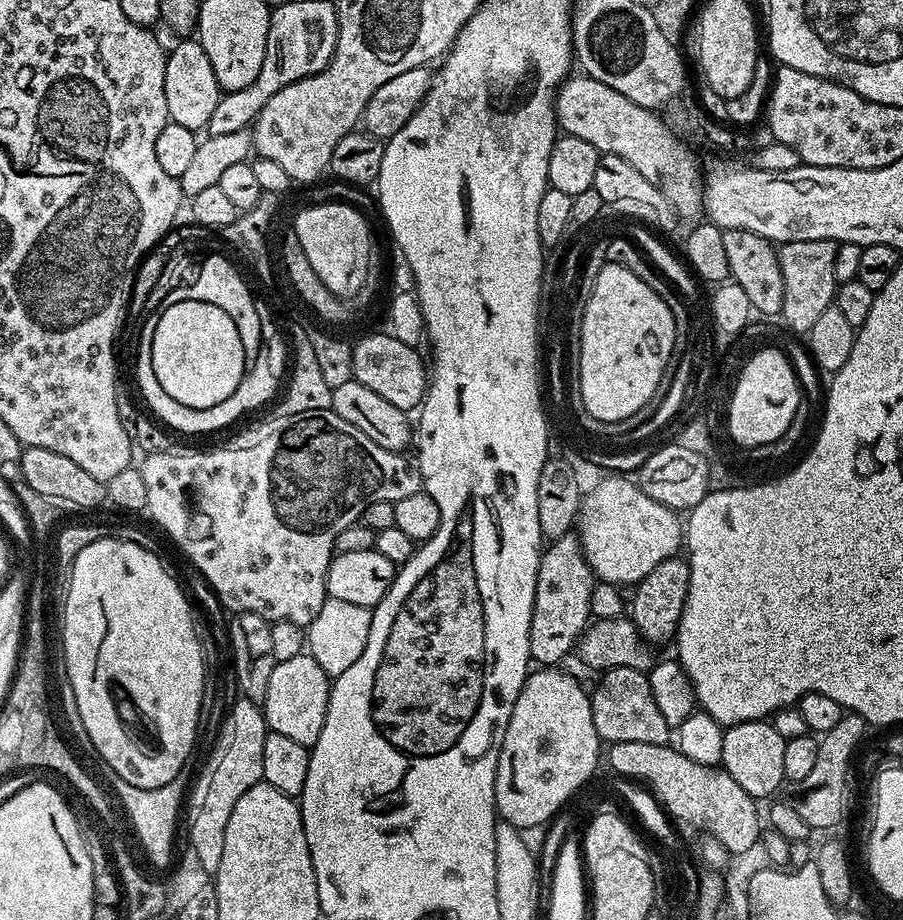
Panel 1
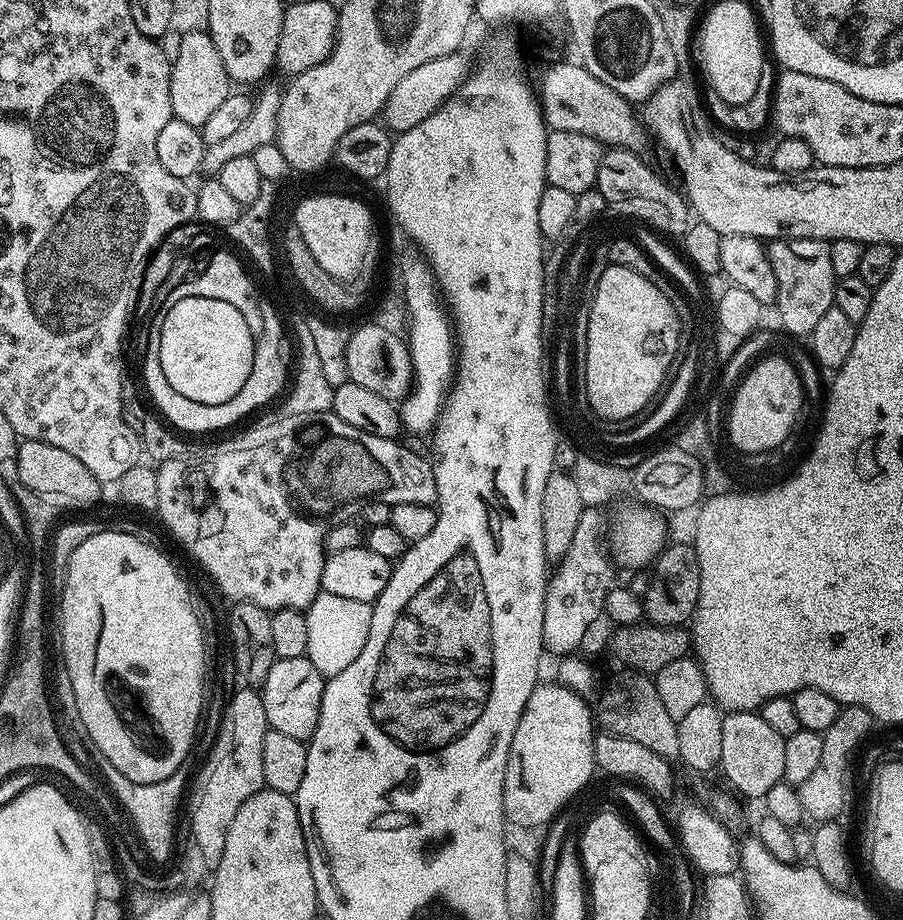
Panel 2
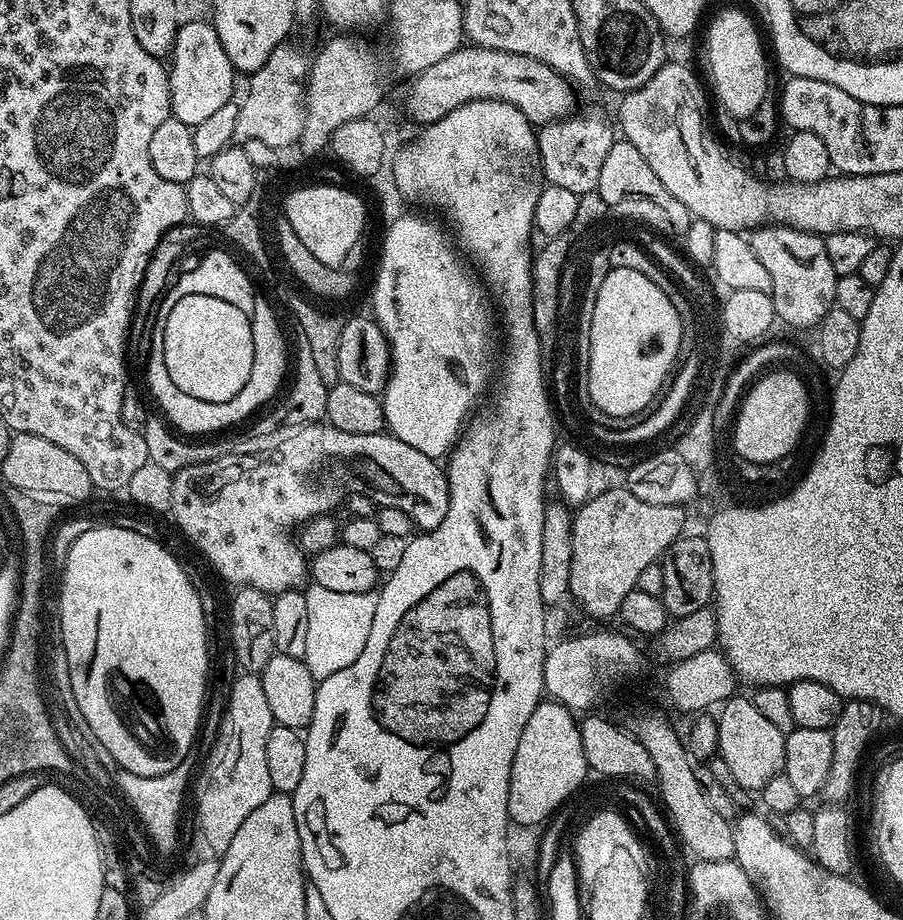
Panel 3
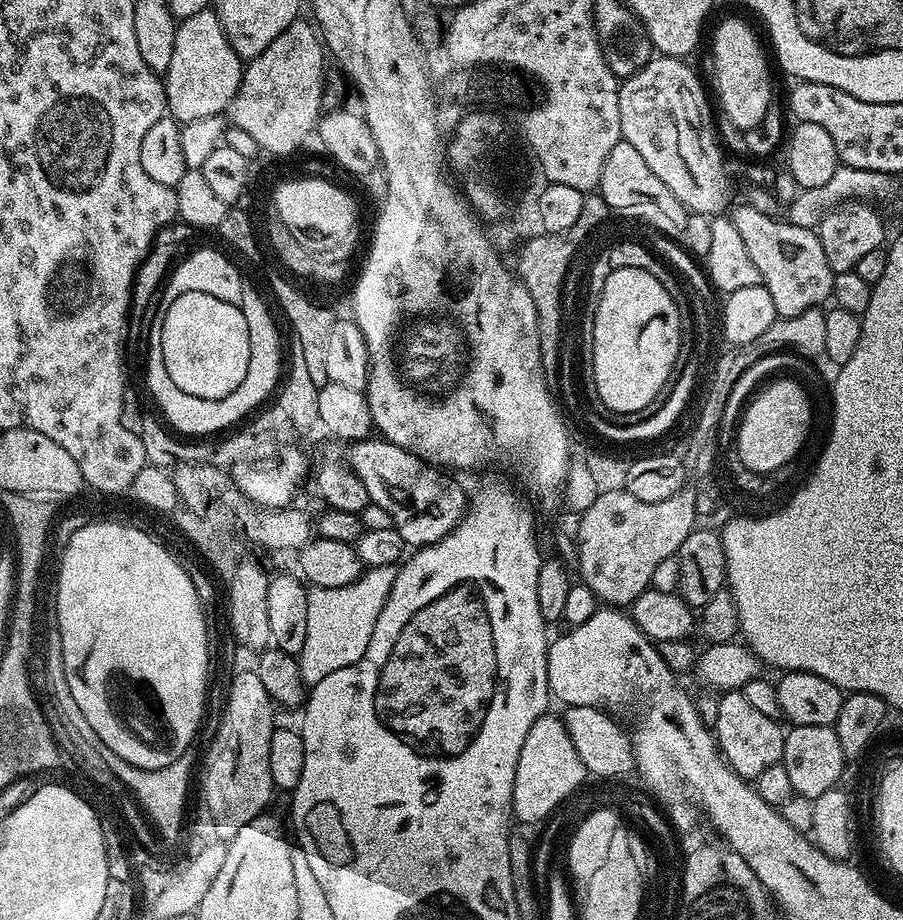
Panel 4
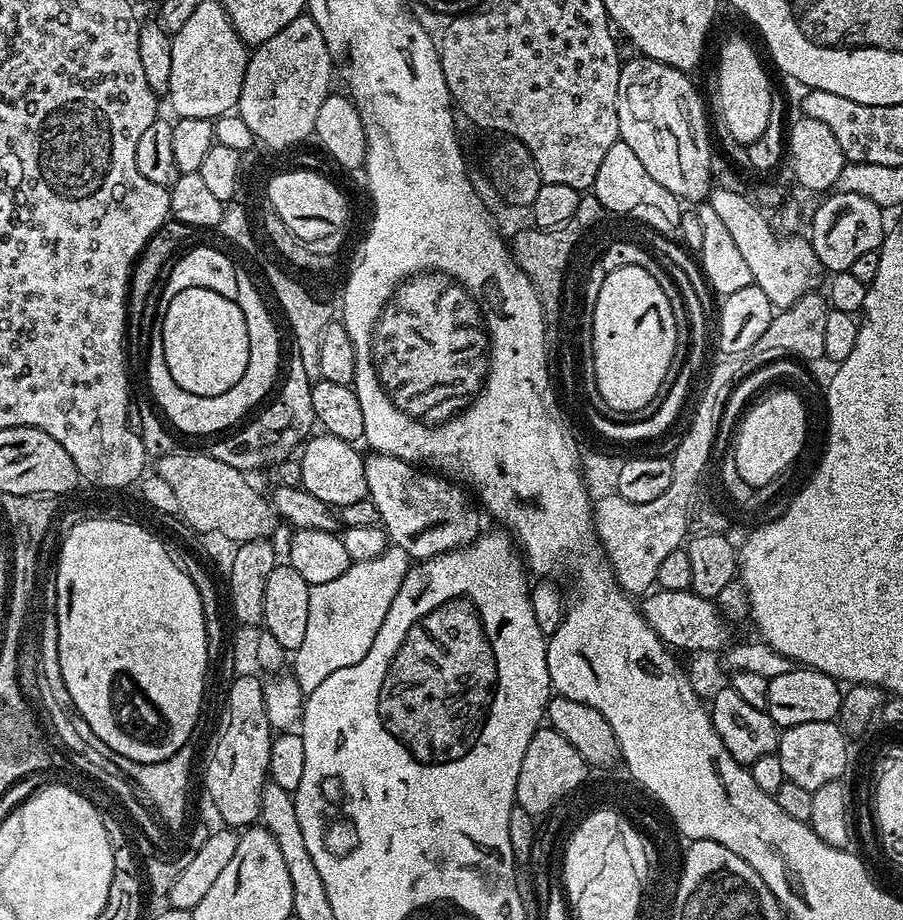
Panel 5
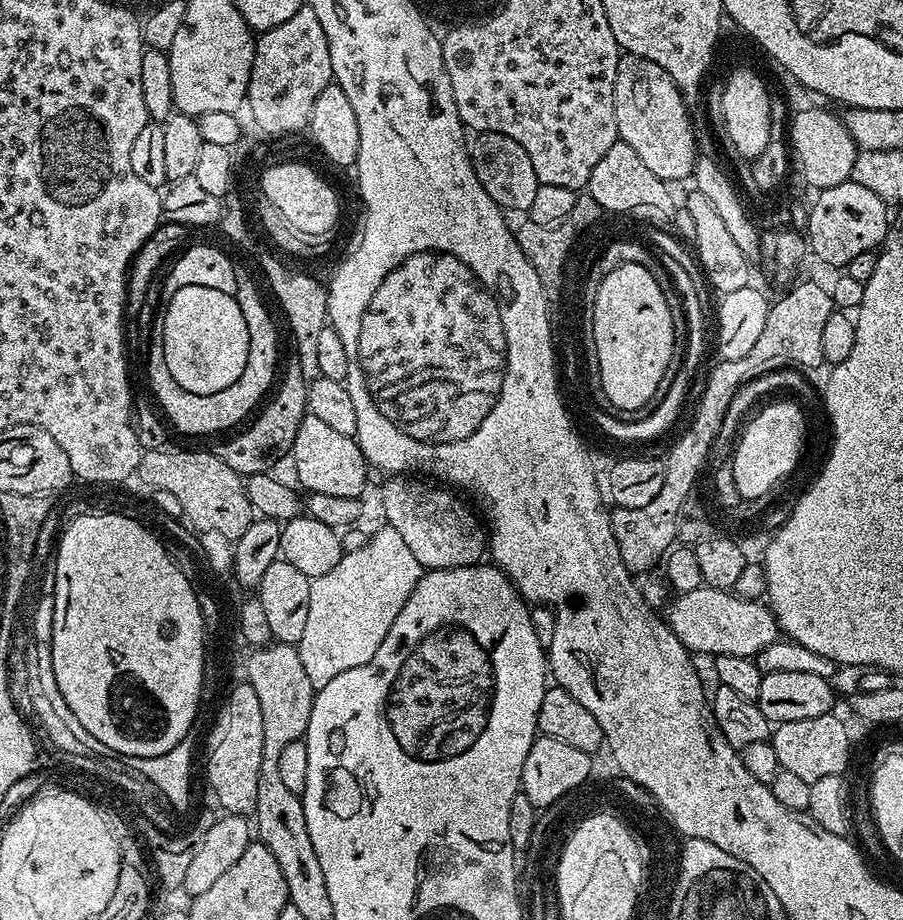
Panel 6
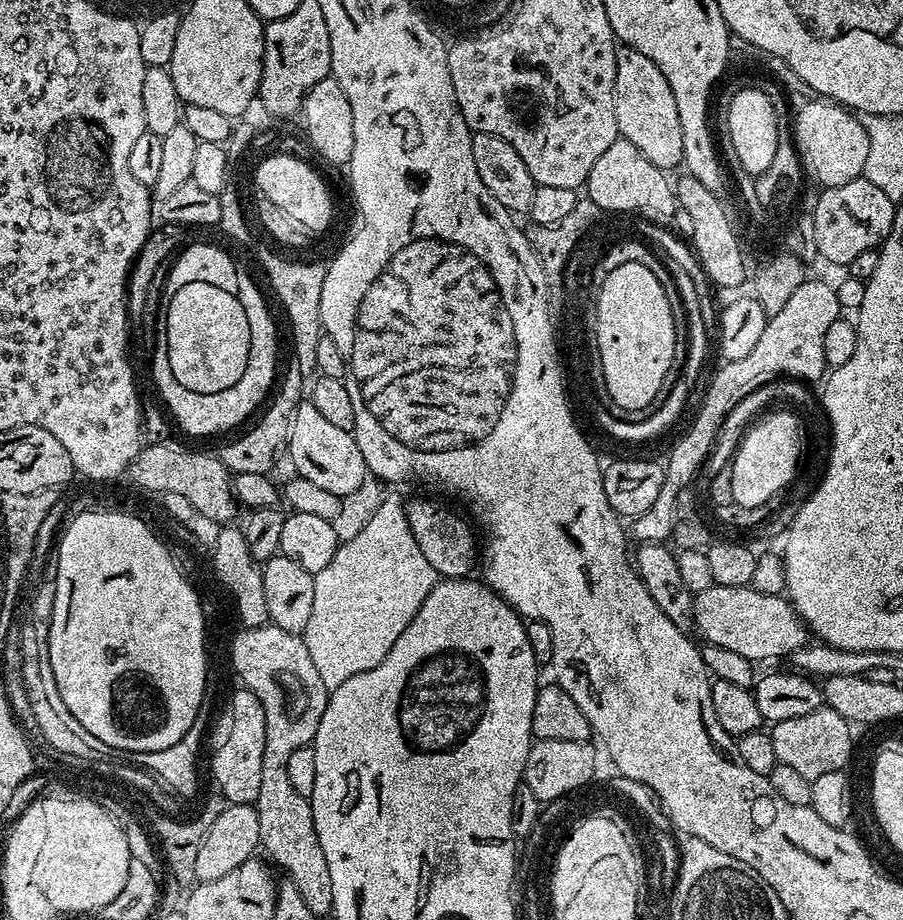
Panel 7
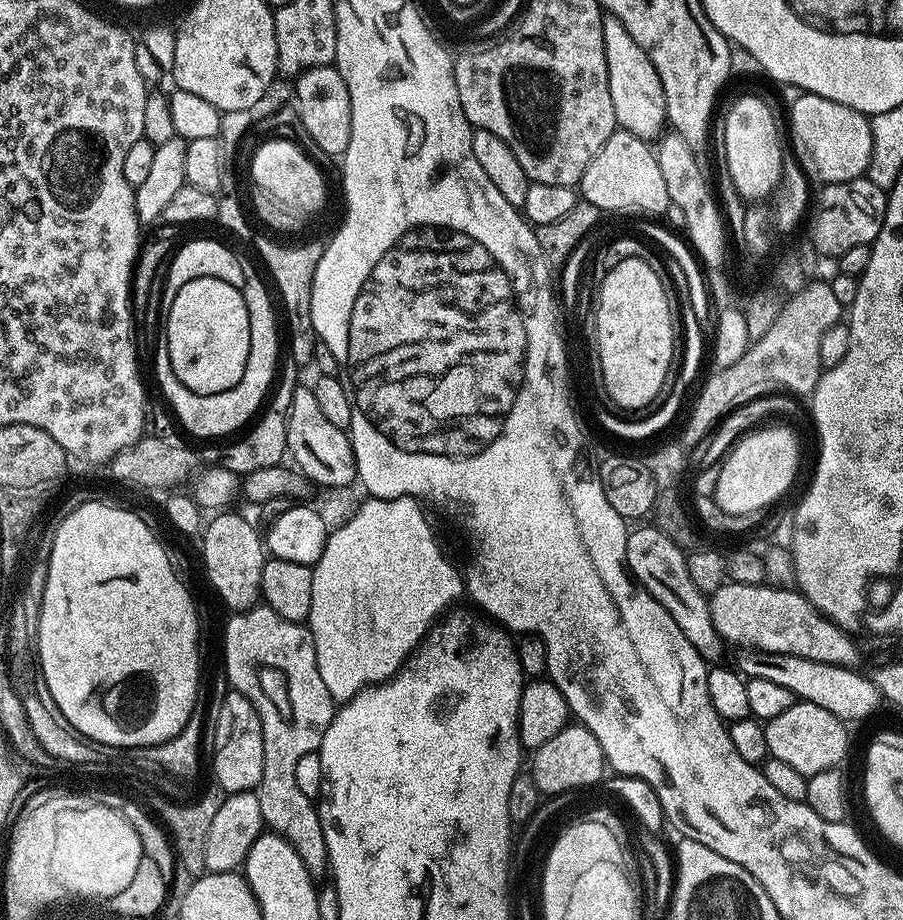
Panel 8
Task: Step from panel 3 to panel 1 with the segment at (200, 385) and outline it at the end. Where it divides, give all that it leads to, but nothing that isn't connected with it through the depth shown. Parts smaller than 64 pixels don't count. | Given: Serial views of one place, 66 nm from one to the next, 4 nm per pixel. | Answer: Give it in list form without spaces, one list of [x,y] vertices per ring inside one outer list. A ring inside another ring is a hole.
[[[180,304],[178,308],[166,313],[164,320],[160,320],[160,328],[156,328],[158,382],[163,382],[165,390],[172,392],[175,400],[184,400],[184,404],[190,406],[206,406],[216,404],[216,400],[225,400],[228,392],[236,389],[236,380],[240,380],[240,368],[243,364],[240,340],[236,340],[236,328],[228,324],[225,311],[195,308],[193,304]]]

